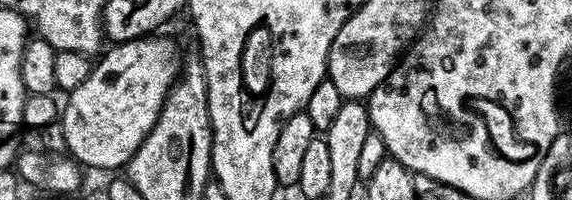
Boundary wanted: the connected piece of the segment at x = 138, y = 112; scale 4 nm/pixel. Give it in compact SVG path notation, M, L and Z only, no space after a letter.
M147 36L132 39L129 42L121 42L113 45L108 55L105 53L92 67L90 76L80 87L74 88L67 95L68 103L65 101L62 106L62 125L67 153L81 167L93 166L96 170L116 170L127 167L128 161L142 148L142 140L154 128L158 116L162 112L164 102L172 90L182 66L176 63L176 54L172 46L164 38L158 36Z

